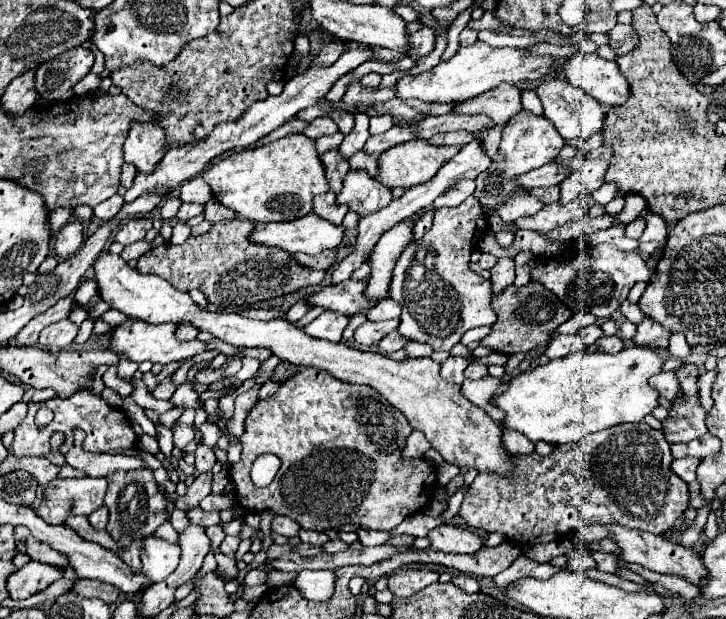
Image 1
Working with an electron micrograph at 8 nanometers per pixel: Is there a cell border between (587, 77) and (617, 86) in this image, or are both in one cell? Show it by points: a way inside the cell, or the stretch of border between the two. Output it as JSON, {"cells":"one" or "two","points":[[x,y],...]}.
{"cells":"one","points":[[602,84]]}

